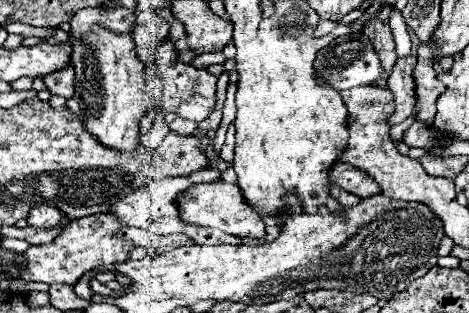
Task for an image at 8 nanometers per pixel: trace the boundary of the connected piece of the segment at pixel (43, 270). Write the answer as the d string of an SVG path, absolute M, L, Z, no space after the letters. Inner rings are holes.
M95 214L95 216L85 216L69 222L63 232L51 242L51 244L41 244L41 246L31 246L25 250L27 258L27 270L21 274L23 280L35 280L35 282L45 282L45 284L77 284L77 280L99 266L113 264L113 262L123 262L129 260L131 250L135 248L133 242L117 236L117 230L125 228L117 216L109 214Z

